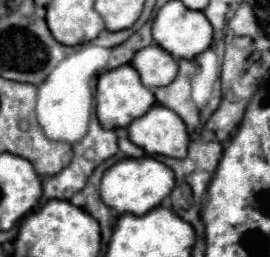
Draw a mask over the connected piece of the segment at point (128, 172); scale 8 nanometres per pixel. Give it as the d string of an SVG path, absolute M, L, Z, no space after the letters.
M146 156L124 158L104 172L104 178L100 184L100 198L108 208L114 208L118 214L130 212L140 216L160 206L160 202L172 192L172 188L174 188L174 172L166 164Z

